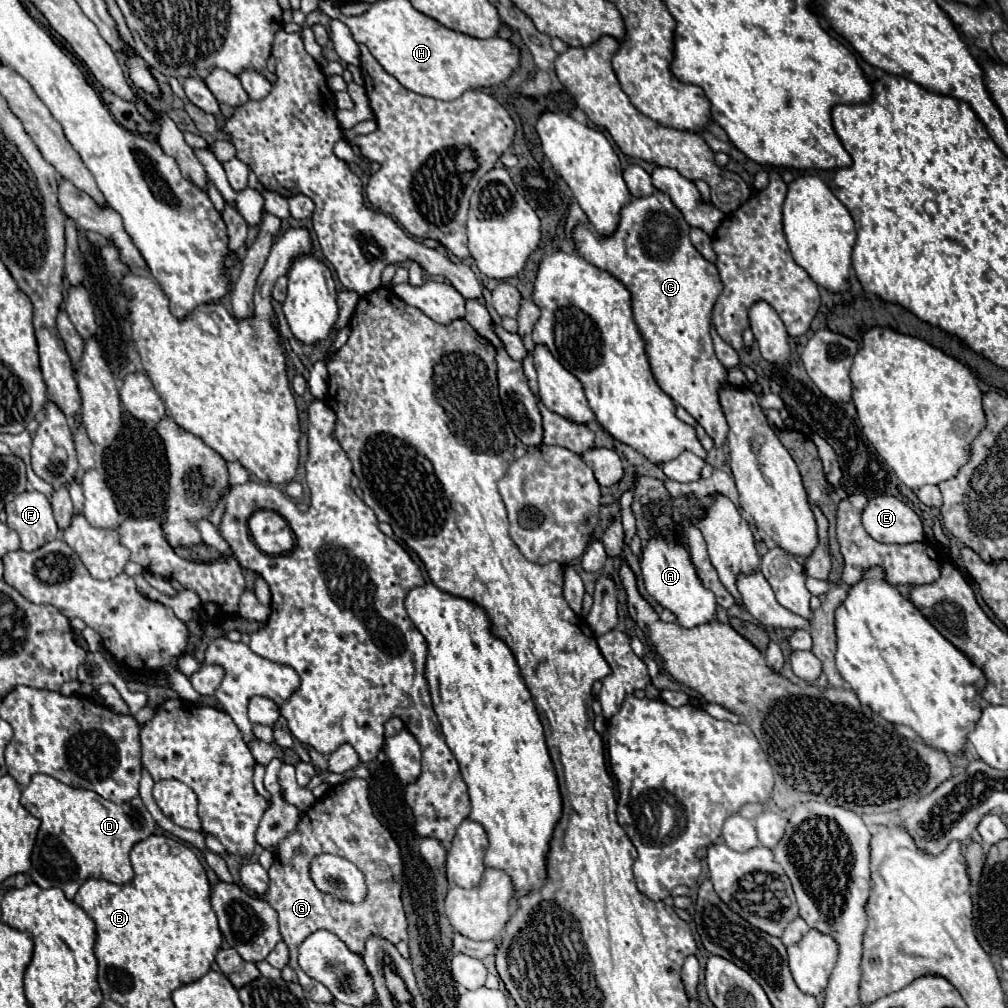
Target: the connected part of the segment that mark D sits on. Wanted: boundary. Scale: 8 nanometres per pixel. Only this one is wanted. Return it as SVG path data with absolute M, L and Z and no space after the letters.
M35 774L31 778L31 784L27 788L23 788L21 804L33 816L37 816L41 820L37 842L35 842L35 848L31 854L31 862L33 862L31 878L41 888L59 886L69 900L73 900L79 886L89 878L103 878L103 880L113 882L113 884L127 884L133 878L133 868L129 862L129 852L131 852L133 844L149 838L155 830L155 820L147 812L141 798L135 798L135 800L125 802L125 804L115 804L111 800L101 798L93 790L71 788L71 786L51 778L47 774Z

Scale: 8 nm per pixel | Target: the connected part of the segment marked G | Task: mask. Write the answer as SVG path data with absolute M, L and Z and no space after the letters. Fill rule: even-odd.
M351 778L329 788L329 792L303 814L297 832L279 844L269 878L271 884L263 900L279 914L279 932L289 948L289 966L295 970L307 1000L331 1002L331 992L327 992L327 988L323 988L317 980L311 980L297 964L297 948L311 932L321 928L335 932L353 952L361 952L367 936L371 934L385 936L393 944L407 940L407 920L401 904L401 848L391 832L373 816L367 782L361 778ZM317 854L335 854L353 862L367 878L367 900L363 900L363 904L343 904L321 894L309 878L309 864Z

